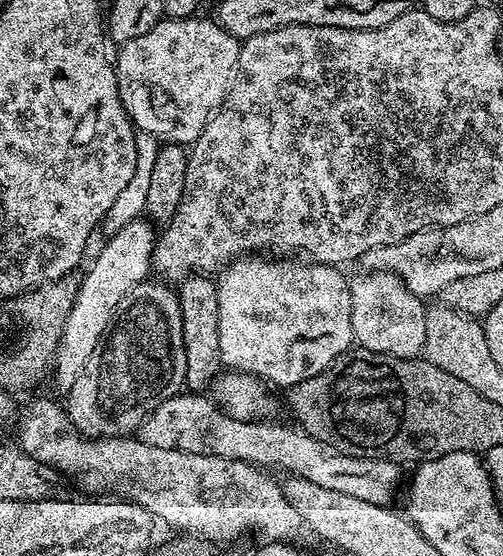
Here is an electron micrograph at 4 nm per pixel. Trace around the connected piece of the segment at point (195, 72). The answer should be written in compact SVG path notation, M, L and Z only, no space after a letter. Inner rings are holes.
M163 18L148 34L143 34L140 38L132 38L132 42L121 45L119 56L116 56L116 71L118 73L118 93L122 99L122 105L126 107L131 120L134 121L134 127L138 132L151 132L153 136L158 137L159 141L166 144L181 144L183 146L193 145L198 136L206 128L207 122L215 112L221 108L226 101L226 95L230 92L230 87L234 85L234 76L238 72L238 49L240 42L228 30L224 30L218 25L217 19L202 20L203 18L191 18L189 20L171 20ZM166 96L174 104L166 104Z

